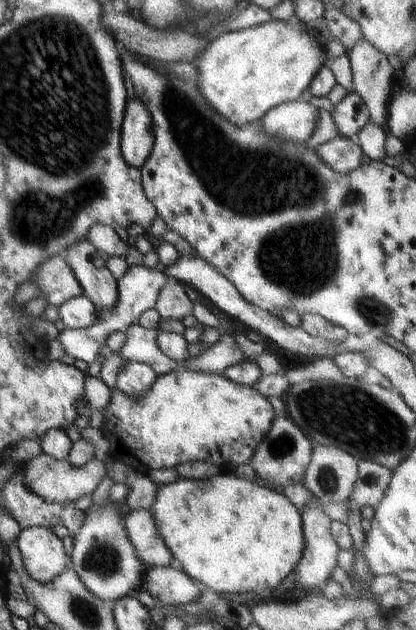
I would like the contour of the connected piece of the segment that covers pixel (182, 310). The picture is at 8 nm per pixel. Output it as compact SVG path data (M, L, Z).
M170 278L170 281L160 289L155 309L162 319L182 320L192 314L193 303L186 295L180 281Z

